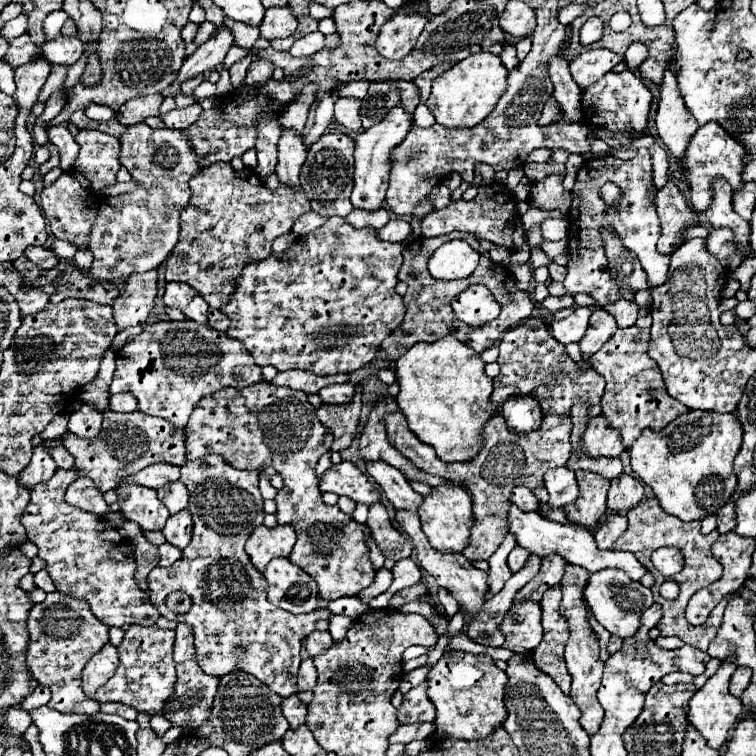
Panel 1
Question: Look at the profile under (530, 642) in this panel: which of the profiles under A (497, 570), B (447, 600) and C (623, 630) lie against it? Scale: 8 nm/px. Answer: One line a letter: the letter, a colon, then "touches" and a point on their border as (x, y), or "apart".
A: apart
B: apart
C: apart

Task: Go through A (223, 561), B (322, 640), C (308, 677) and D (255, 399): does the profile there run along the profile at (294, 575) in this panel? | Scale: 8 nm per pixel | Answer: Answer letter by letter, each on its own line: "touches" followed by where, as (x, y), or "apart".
A: touches (278, 606)
B: apart
C: apart
D: touches (308, 575)

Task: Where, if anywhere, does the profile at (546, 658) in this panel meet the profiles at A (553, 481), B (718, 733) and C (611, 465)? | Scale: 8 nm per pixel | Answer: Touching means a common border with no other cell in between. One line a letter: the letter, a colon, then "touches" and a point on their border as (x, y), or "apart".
A: apart
B: apart
C: apart

